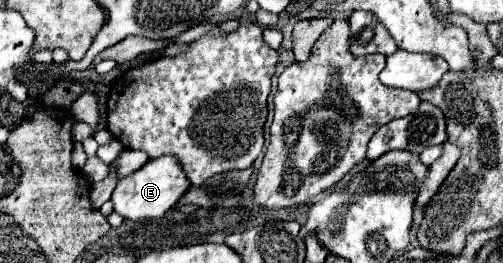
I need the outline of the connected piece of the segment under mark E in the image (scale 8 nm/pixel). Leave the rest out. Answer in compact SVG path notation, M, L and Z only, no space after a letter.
M160 157L160 159L150 159L144 167L140 167L138 171L122 177L118 181L118 187L112 193L112 203L114 203L114 211L118 215L122 215L124 219L130 221L144 221L144 219L160 219L164 217L164 213L168 209L172 209L180 195L188 189L190 181L184 175L180 161L176 157Z

